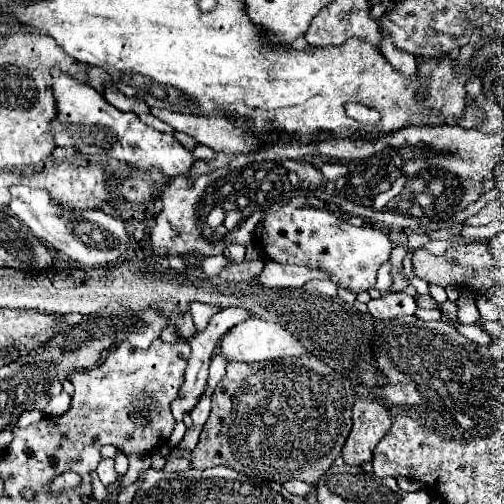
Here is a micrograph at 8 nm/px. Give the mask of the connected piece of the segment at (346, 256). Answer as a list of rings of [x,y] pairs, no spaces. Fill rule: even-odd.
[[[280,206],[274,214],[266,214],[256,226],[256,238],[274,262],[318,266],[330,272],[330,280],[354,292],[370,290],[376,282],[376,270],[390,258],[392,242],[382,230],[362,226],[356,228],[326,210]]]

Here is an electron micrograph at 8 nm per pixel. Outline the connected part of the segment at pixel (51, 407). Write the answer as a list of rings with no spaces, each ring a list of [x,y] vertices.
[[[64,392],[64,394],[60,394],[60,396],[54,396],[54,398],[50,398],[44,414],[48,414],[48,416],[58,416],[58,414],[62,414],[62,412],[68,408],[68,404],[70,404],[70,394]]]

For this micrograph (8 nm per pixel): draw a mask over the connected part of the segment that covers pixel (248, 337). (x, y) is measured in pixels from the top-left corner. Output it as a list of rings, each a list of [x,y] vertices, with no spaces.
[[[248,318],[246,322],[234,326],[230,332],[226,332],[218,342],[218,354],[222,354],[228,362],[262,362],[262,360],[274,360],[274,358],[286,358],[286,356],[302,356],[308,354],[306,348],[282,326],[274,322],[266,322],[260,318]]]

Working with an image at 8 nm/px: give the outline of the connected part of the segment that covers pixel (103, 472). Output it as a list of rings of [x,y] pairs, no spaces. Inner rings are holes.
[[[104,458],[104,460],[98,464],[96,472],[98,472],[98,476],[100,476],[100,480],[102,480],[104,486],[114,486],[116,480],[118,480],[118,474],[116,474],[116,470],[114,470],[114,460],[110,460],[110,458]]]

